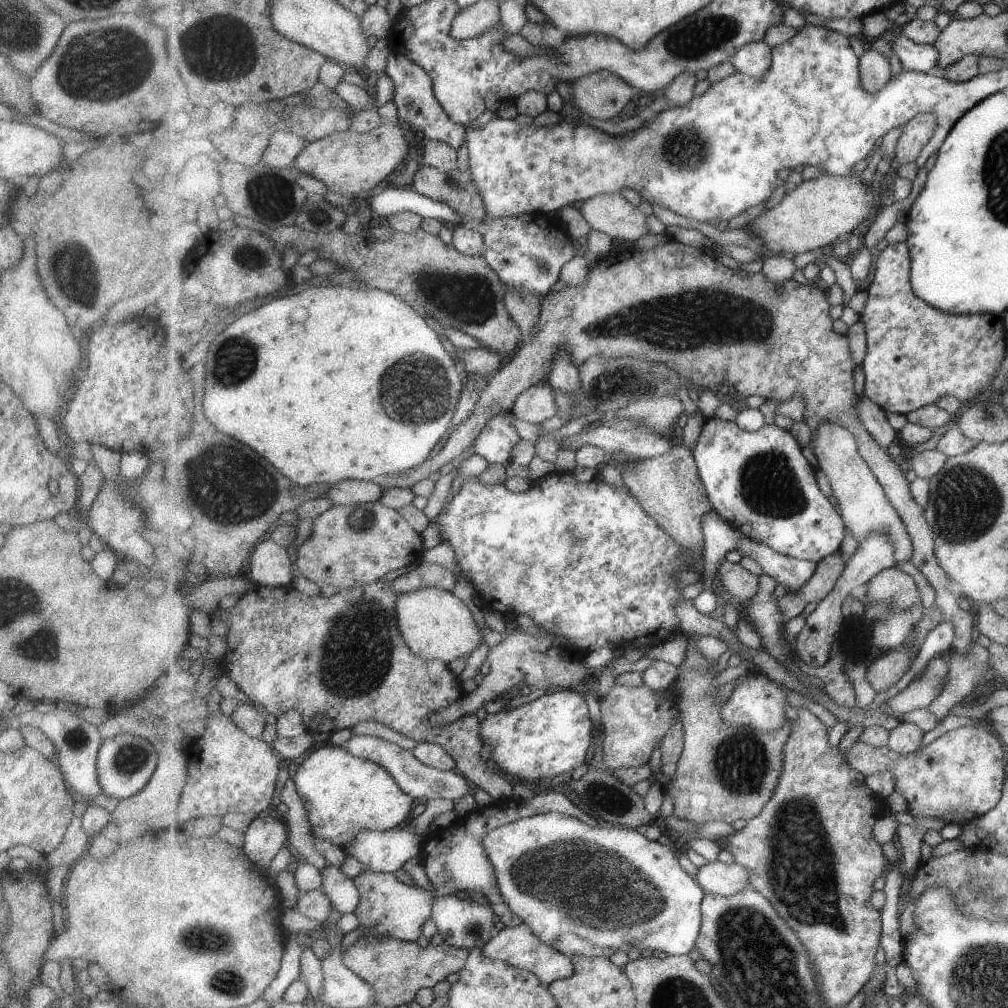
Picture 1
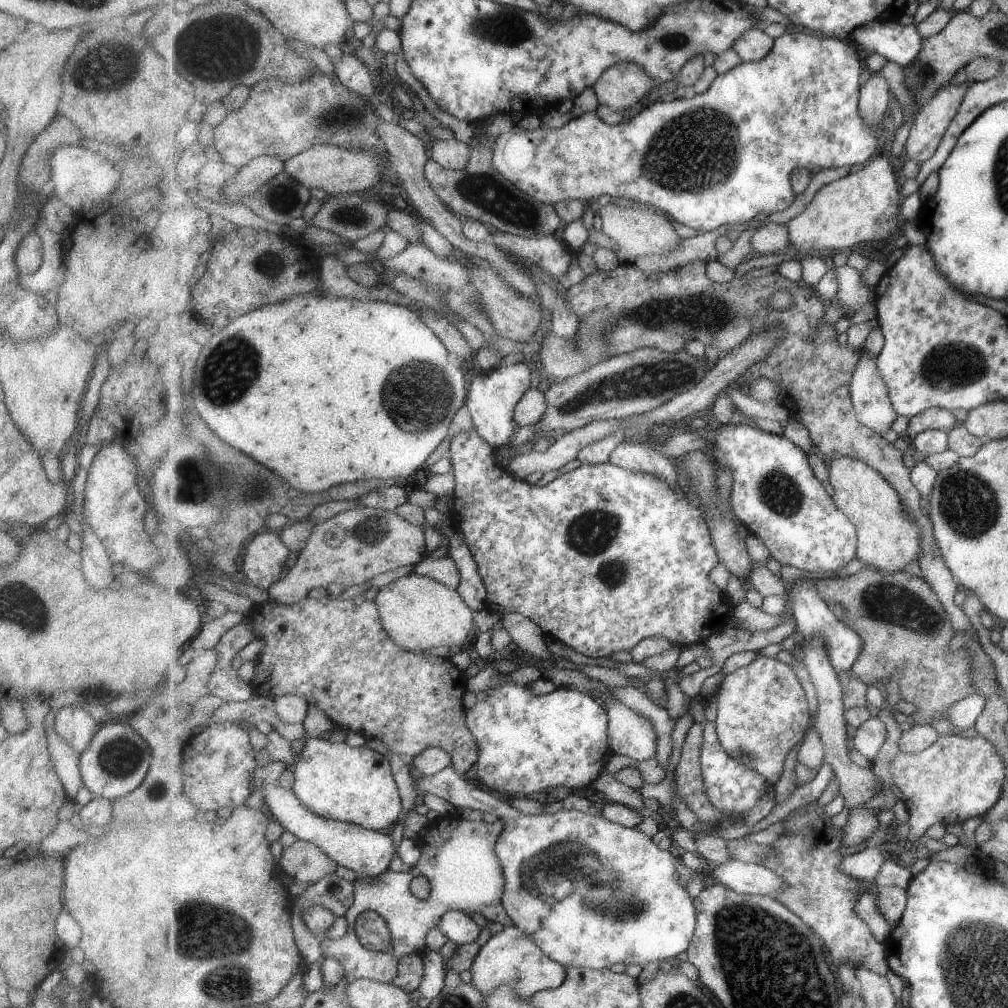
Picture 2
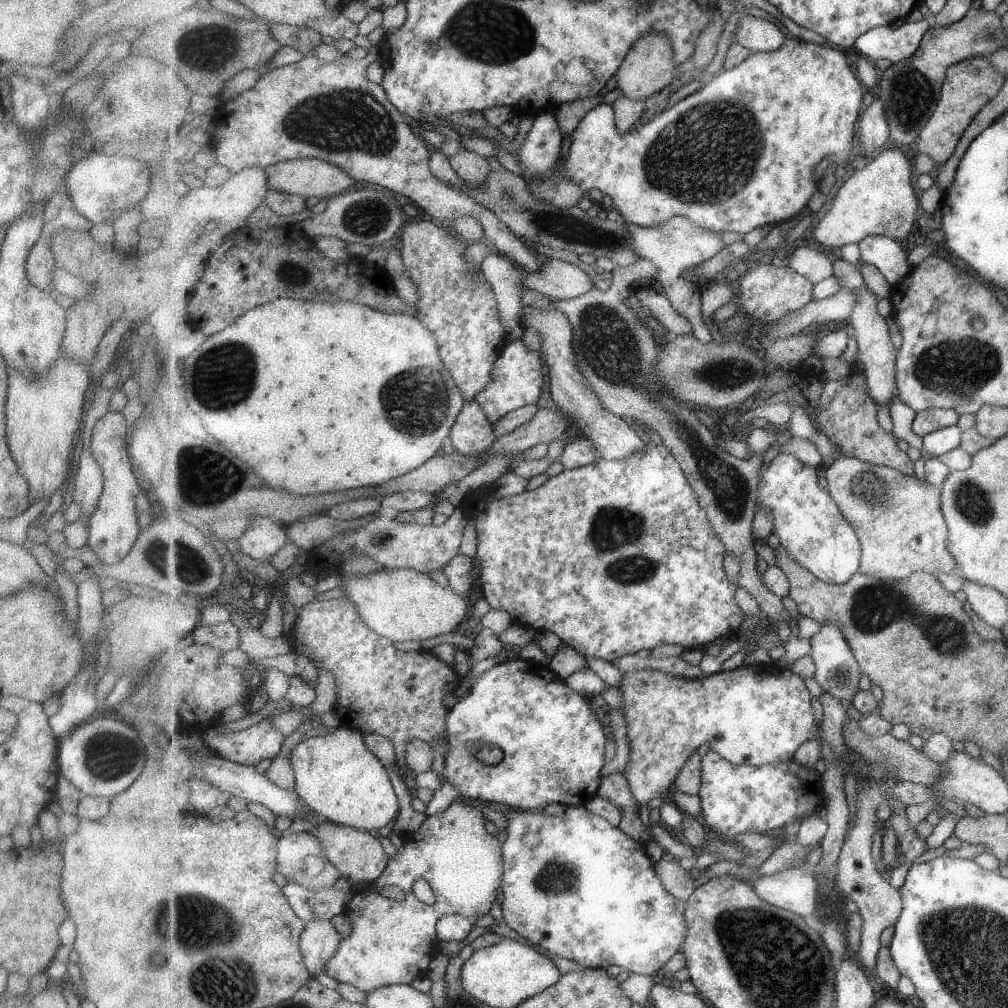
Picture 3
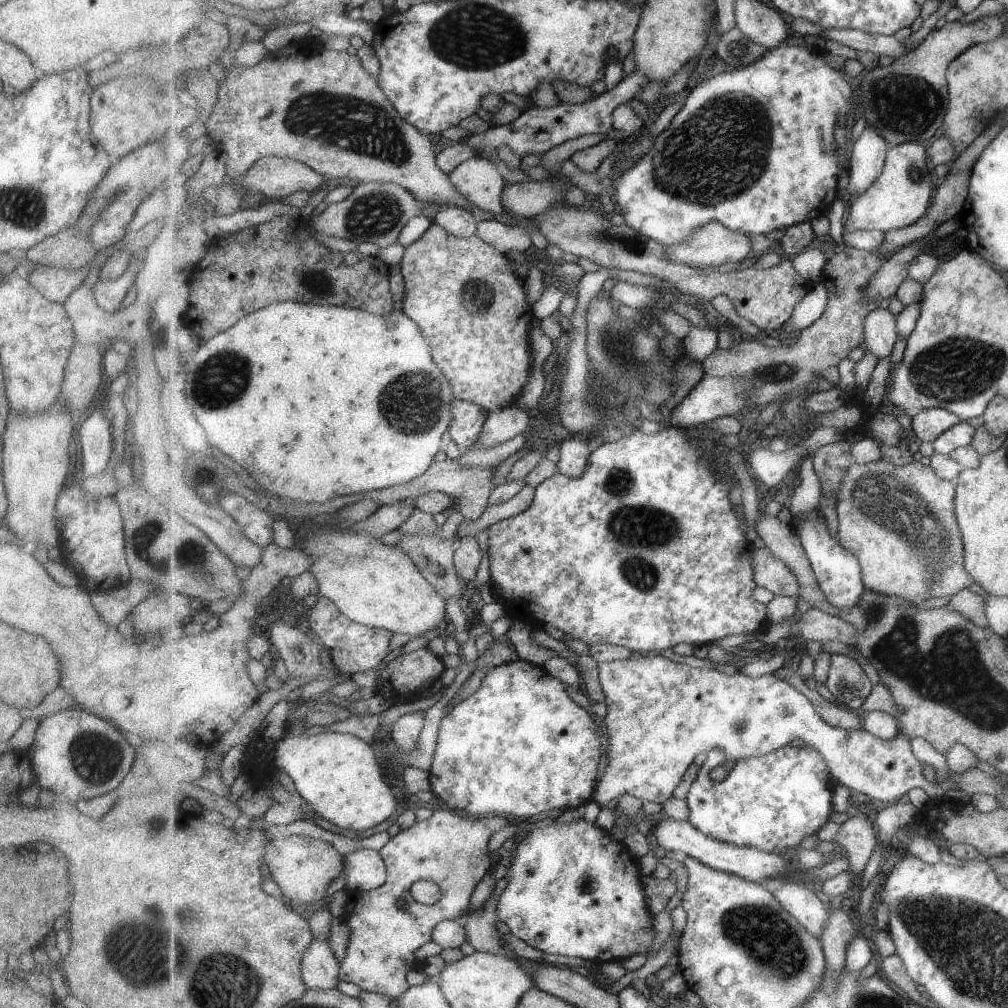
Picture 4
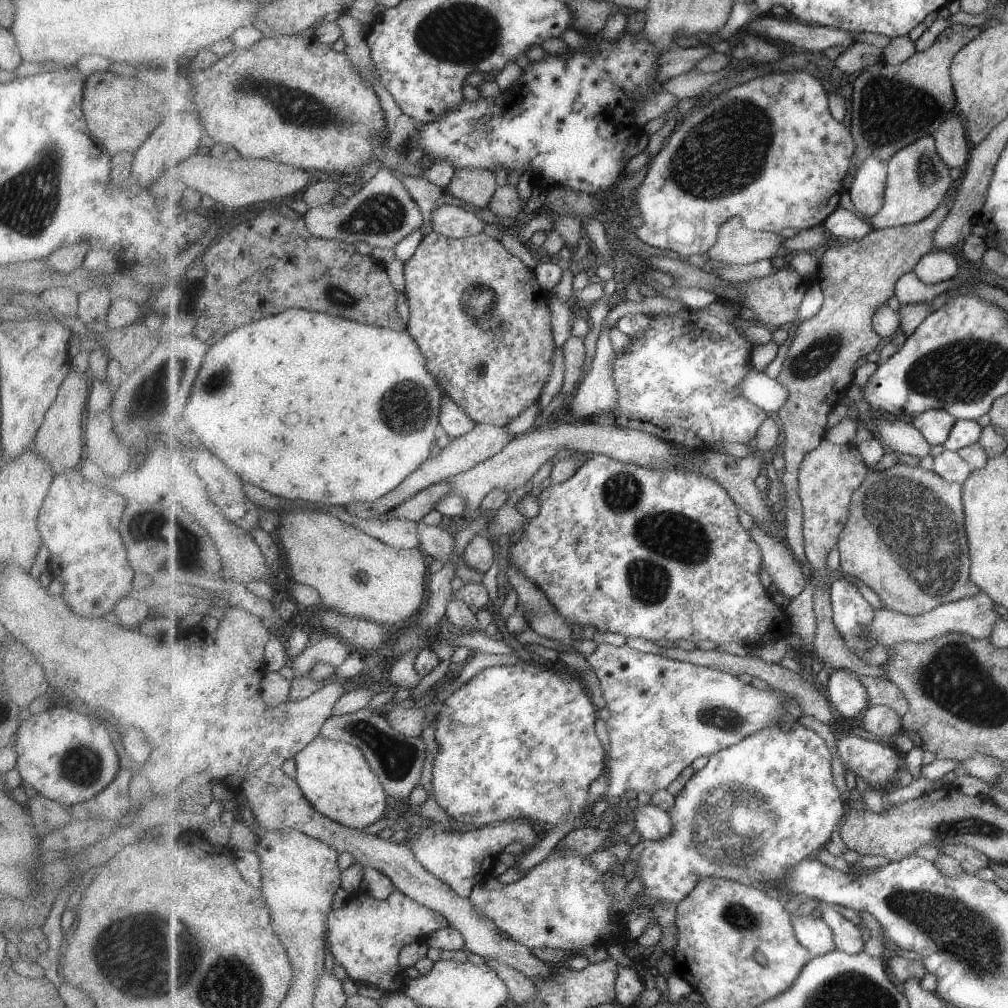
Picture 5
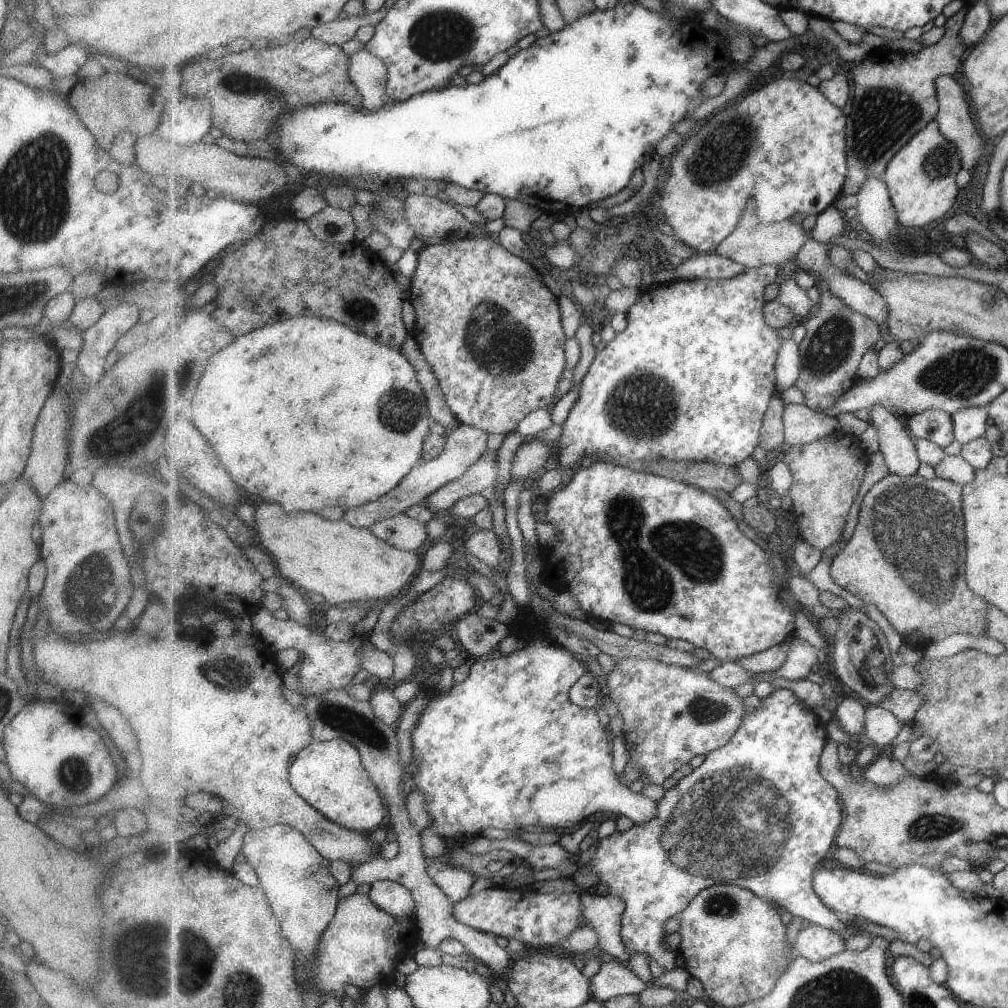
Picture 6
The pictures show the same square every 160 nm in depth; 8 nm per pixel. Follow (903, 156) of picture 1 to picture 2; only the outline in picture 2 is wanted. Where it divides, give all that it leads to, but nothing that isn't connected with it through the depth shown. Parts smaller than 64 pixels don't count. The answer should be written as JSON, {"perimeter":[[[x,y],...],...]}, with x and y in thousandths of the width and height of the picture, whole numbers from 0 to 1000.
{"perimeter":[[[963,78],[954,82],[941,81],[911,111],[899,143],[902,158],[915,162],[926,157],[950,114],[963,82]]]}

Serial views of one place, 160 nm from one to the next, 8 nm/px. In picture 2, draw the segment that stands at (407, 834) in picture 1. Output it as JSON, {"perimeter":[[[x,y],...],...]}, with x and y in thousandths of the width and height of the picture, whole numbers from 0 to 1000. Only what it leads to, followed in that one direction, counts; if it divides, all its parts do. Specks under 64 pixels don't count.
{"perimeter":[[[270,754],[264,759],[255,760],[250,768],[248,782],[251,783],[251,786],[256,783],[260,787],[271,813],[280,815],[284,823],[288,824],[295,832],[313,837],[336,858],[347,861],[355,869],[374,870],[386,863],[384,861],[386,861],[388,853],[394,850],[395,845],[390,837],[390,830],[355,817],[328,813],[309,806],[309,803],[301,798],[291,782],[281,782],[277,778],[277,772],[285,762],[286,760],[282,756]]]}

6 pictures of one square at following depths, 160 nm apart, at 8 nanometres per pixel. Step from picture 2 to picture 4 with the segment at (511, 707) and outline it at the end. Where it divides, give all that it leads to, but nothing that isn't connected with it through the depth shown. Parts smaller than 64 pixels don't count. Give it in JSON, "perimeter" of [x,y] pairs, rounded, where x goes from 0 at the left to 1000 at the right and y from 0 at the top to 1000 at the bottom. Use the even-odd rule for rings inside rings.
{"perimeter":[[[515,654],[486,664],[476,682],[438,712],[426,776],[429,786],[443,803],[457,804],[469,811],[500,808],[507,813],[513,811],[530,814],[584,796],[592,781],[592,768],[596,768],[596,740],[590,713],[585,705],[564,690],[563,679],[547,671],[539,661]],[[515,738],[517,752],[511,756],[511,742],[515,742]]]}

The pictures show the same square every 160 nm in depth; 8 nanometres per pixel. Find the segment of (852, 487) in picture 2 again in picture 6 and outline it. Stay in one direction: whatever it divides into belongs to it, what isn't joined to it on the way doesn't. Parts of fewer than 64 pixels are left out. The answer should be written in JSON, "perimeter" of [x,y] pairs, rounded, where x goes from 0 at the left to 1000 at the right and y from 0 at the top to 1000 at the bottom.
{"perimeter":[[[883,469],[877,475],[870,477],[855,494],[851,519],[849,520],[844,535],[833,545],[832,549],[824,558],[823,571],[837,585],[844,587],[861,599],[867,599],[891,627],[897,637],[898,632],[906,633],[904,637],[898,638],[914,643],[914,647],[917,647],[917,642],[920,639],[936,635],[936,633],[939,633],[944,628],[955,626],[957,629],[961,629],[961,631],[971,631],[975,630],[980,623],[980,615],[978,612],[979,598],[972,591],[963,587],[963,583],[961,583],[959,577],[958,563],[960,563],[961,553],[959,534],[958,508],[956,507],[956,482],[954,480],[930,473],[919,476],[916,472],[912,471],[895,473]]]}

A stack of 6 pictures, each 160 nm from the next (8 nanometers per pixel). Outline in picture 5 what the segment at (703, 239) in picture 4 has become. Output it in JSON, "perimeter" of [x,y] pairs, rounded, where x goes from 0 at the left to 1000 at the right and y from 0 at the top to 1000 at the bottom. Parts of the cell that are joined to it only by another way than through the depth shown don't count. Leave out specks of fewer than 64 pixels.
{"perimeter":[[[735,215],[724,216],[712,232],[712,241],[703,250],[702,256],[713,258],[720,263],[742,263],[759,257],[767,257],[776,248],[779,237],[765,229],[748,229],[738,223]]]}

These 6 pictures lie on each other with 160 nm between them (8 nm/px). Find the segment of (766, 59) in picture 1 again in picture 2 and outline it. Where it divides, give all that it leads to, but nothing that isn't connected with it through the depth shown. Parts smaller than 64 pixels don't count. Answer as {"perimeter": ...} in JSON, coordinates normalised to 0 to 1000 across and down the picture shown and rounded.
{"perimeter":[[[759,25],[745,27],[729,41],[727,47],[738,61],[754,61],[767,50],[770,39],[765,38],[758,29]]]}

